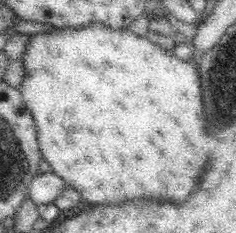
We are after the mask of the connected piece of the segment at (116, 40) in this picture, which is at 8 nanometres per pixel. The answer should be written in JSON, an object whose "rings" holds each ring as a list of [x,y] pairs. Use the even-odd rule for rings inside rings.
{"rings":[[[98,22],[89,26],[64,29],[54,28],[52,32],[40,32],[31,35],[29,42],[23,52],[25,61],[25,76],[19,90],[24,95],[26,107],[32,112],[35,124],[38,127],[38,143],[41,154],[50,164],[51,171],[59,175],[70,188],[80,192],[81,199],[88,201],[92,205],[120,205],[130,199],[150,199],[150,201],[162,201],[162,203],[172,203],[172,205],[182,205],[190,197],[190,189],[194,189],[194,183],[200,181],[200,177],[206,171],[206,165],[212,157],[212,152],[218,148],[218,141],[210,131],[206,131],[206,115],[204,113],[203,91],[201,77],[196,64],[182,61],[173,50],[165,50],[161,45],[148,41],[145,36],[138,36],[127,28],[111,28],[110,26]],[[196,131],[196,137],[206,135],[206,149],[194,151],[192,143],[186,137],[188,133]]]}

